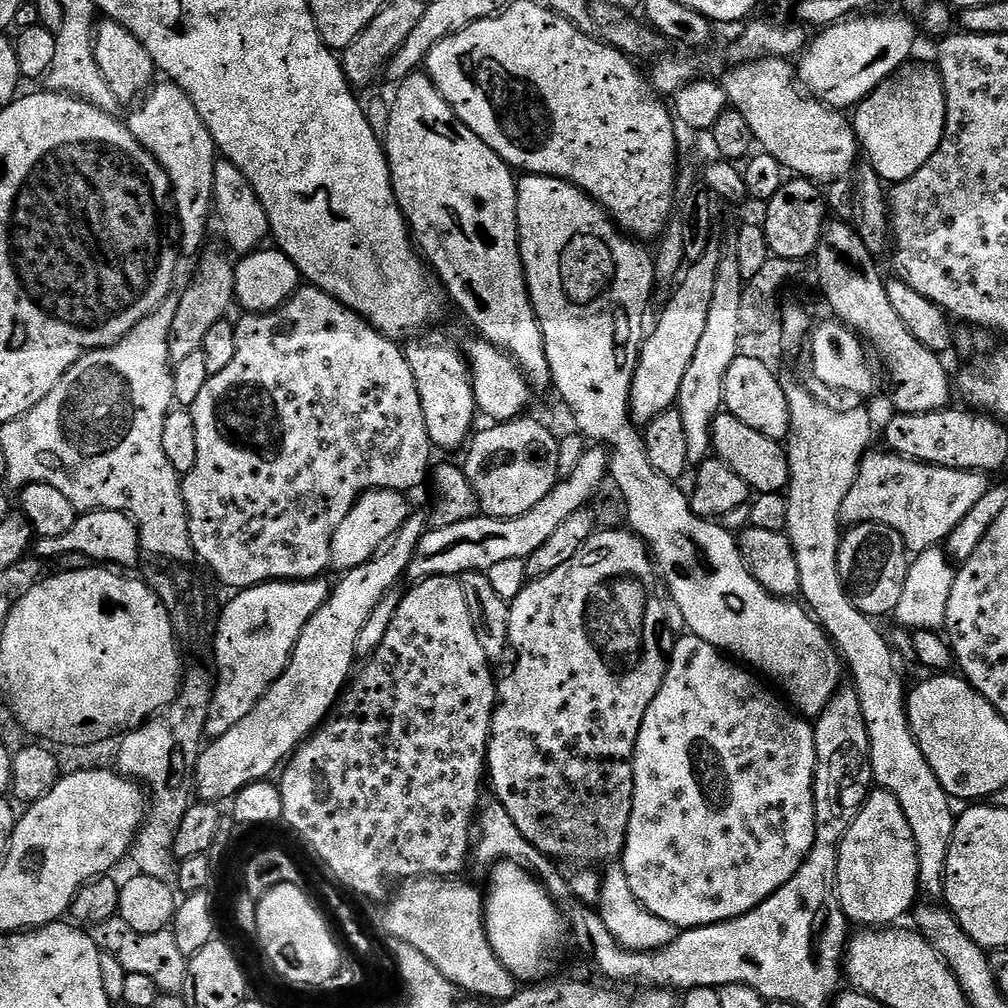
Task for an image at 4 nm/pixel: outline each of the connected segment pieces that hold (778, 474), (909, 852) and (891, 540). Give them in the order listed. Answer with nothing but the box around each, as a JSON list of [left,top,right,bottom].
[[712,410,790,493],[836,790,920,926],[838,524,910,618]]

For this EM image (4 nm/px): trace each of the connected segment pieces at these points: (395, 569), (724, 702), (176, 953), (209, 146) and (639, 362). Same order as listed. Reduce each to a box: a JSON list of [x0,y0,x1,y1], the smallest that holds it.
[[194,511,426,802],[622,634,816,930],[88,914,187,995],[126,83,216,257],[628,239,721,426]]

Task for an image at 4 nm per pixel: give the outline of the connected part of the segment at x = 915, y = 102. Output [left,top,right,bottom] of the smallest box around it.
[851,62,946,185]

